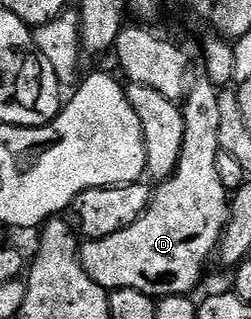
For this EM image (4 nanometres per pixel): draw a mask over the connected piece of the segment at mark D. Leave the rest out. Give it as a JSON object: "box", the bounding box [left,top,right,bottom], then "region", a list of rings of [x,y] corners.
{"box":[79,79,230,299],"region":[[[201,79],[191,82],[188,96],[182,102],[186,135],[176,170],[169,175],[168,180],[155,186],[152,202],[135,223],[122,231],[114,231],[114,235],[106,235],[93,241],[85,240],[79,246],[80,261],[84,265],[86,275],[90,275],[94,283],[109,291],[133,289],[159,299],[191,294],[191,289],[203,279],[208,260],[211,257],[213,260],[214,254],[220,248],[220,236],[228,222],[230,208],[230,190],[222,185],[222,179],[218,177],[218,155],[221,153],[218,139],[219,98],[217,86],[211,81]]]}

